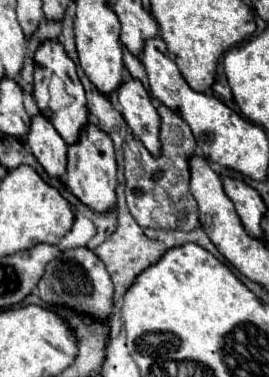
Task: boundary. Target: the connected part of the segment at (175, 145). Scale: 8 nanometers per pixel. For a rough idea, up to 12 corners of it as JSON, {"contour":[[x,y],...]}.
{"contour":[[159,105],[163,155],[125,151],[125,195],[143,227],[199,225],[189,125]]}

